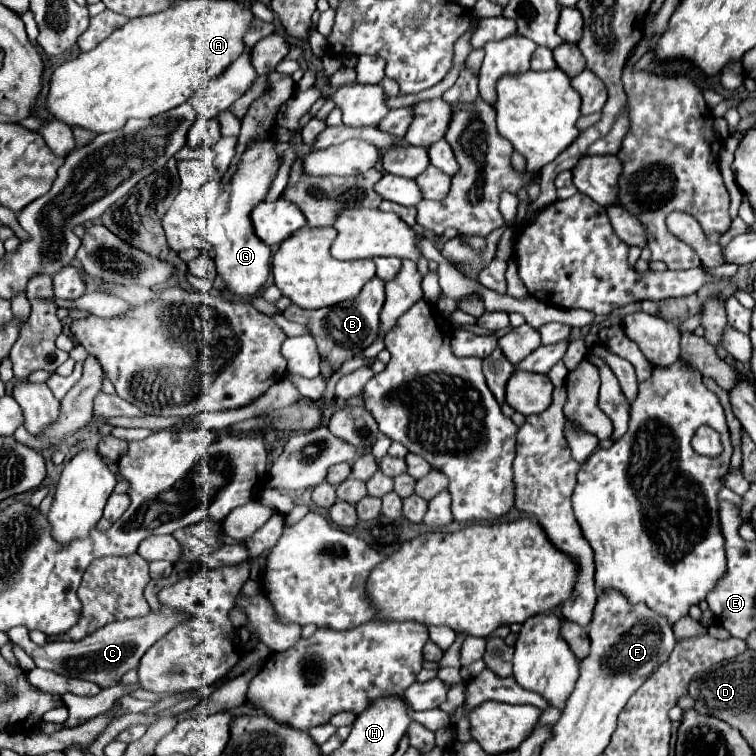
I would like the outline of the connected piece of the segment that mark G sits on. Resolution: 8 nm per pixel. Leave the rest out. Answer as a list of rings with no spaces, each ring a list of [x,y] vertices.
[[[266,139],[250,145],[242,153],[242,163],[238,165],[232,181],[224,187],[212,213],[208,215],[208,241],[214,247],[216,271],[226,283],[226,289],[236,297],[254,297],[262,291],[270,273],[270,247],[264,245],[252,231],[250,211],[262,201],[268,191],[276,171],[278,155],[274,151],[274,139]]]

